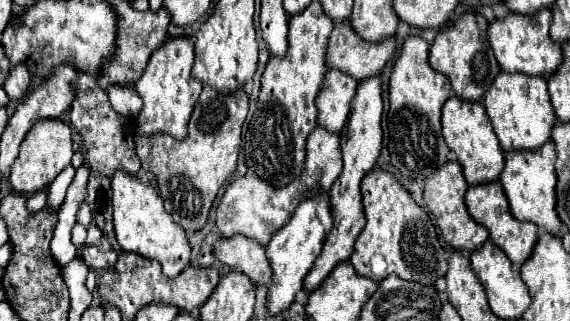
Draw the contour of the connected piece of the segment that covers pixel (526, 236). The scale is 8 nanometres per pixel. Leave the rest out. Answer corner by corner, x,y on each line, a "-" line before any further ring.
487,182
487,184
479,184
479,186
469,186
467,194
465,194
465,204
467,210
471,214
471,218
485,226
489,230
491,240
507,254
507,258
513,262
515,268
519,268
525,258
531,256
535,240
537,240
537,226
531,222
519,222
513,218
513,214
509,212
509,204
505,198
505,192
501,188
499,182

